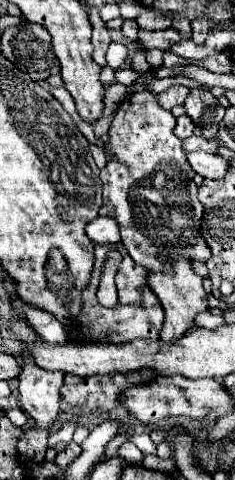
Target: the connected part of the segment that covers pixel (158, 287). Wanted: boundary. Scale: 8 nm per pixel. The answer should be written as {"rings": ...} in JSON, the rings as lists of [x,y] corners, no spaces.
{"rings":[[[162,255],[162,261],[170,263],[172,269],[170,271],[148,271],[148,285],[164,309],[164,325],[160,331],[160,339],[170,341],[170,339],[182,337],[182,333],[186,333],[186,329],[194,327],[194,323],[192,323],[194,315],[208,311],[208,301],[206,301],[206,291],[202,289],[202,279],[194,273],[194,269],[186,257],[172,259],[172,257]]]}

